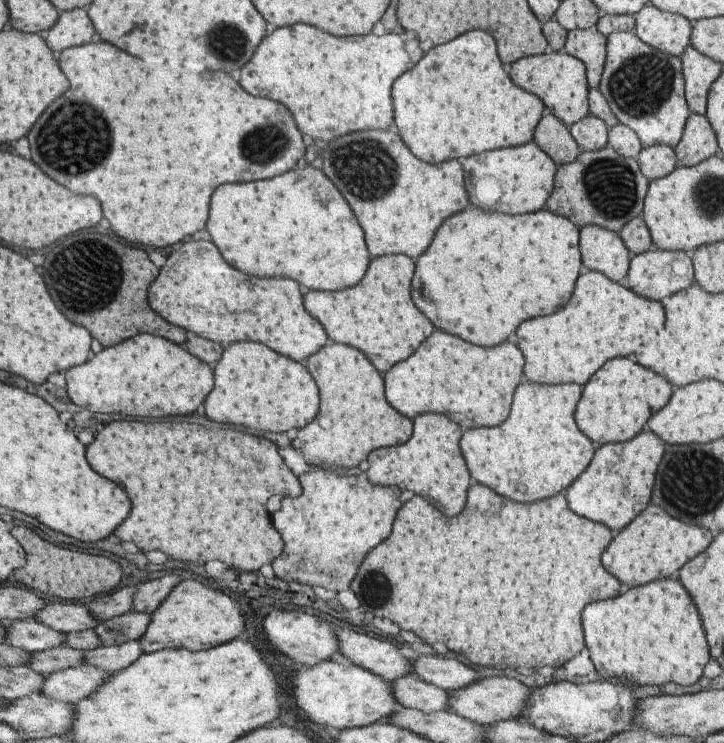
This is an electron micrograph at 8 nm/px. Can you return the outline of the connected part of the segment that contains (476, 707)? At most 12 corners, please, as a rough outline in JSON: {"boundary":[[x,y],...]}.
{"boundary":[[487,674],[450,692],[453,712],[478,724],[516,720],[531,689]]}

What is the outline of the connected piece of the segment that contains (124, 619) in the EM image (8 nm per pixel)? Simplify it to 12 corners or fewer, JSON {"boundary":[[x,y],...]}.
{"boundary":[[127,612],[97,623],[102,645],[139,640],[151,614]]}

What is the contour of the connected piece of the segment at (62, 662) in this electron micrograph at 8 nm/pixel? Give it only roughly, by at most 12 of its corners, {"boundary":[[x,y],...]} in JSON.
{"boundary":[[62,644],[32,653],[26,666],[46,676],[80,665],[84,651]]}

